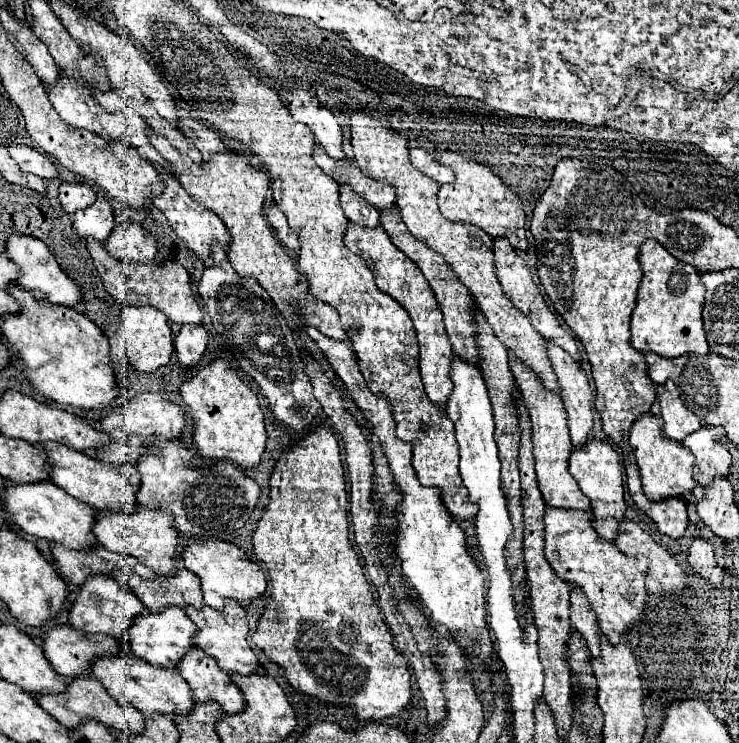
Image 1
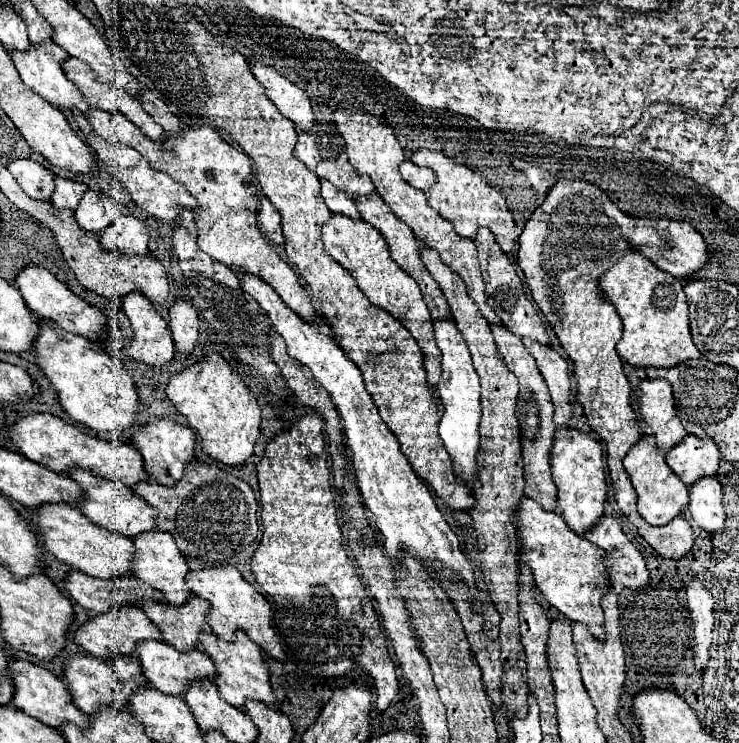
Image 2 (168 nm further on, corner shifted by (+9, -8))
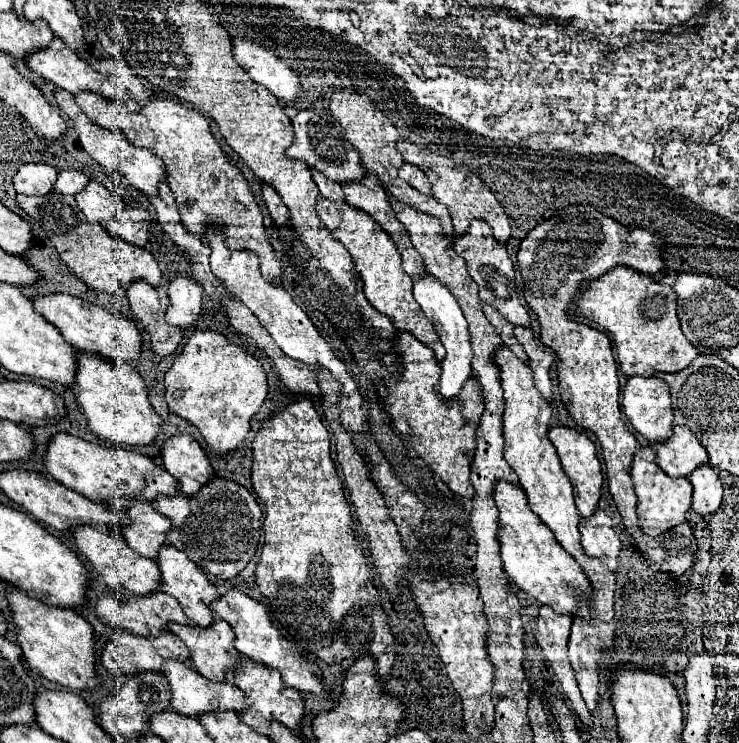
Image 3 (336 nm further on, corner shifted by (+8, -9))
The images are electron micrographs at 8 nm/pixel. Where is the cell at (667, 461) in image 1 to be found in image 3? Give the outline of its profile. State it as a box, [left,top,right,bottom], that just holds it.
[631,447,691,537]

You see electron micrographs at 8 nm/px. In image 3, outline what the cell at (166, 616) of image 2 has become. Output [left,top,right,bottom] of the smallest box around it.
[169,619,237,681]

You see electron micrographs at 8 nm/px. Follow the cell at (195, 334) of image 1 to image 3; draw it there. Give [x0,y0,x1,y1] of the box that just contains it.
[167,275,201,329]

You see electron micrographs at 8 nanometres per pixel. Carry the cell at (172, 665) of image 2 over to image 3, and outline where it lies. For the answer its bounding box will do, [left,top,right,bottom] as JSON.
[163,659,249,717]

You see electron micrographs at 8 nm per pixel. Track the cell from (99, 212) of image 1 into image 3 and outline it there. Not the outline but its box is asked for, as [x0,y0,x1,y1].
[75,181,121,225]

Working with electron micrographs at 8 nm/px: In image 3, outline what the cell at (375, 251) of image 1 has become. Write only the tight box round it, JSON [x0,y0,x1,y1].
[317,199,445,363]

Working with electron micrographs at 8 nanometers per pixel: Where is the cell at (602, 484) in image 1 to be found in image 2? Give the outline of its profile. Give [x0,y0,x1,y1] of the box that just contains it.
[550,426,606,534]

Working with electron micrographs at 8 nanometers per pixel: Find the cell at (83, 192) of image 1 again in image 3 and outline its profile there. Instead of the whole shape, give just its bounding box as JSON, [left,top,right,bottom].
[55,171,89,195]

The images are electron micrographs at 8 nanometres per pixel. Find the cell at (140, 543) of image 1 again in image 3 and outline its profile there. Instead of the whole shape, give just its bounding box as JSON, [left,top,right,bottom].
[155,545,217,627]

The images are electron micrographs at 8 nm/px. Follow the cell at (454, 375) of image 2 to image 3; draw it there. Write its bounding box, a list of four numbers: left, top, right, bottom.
[413,275,473,399]

